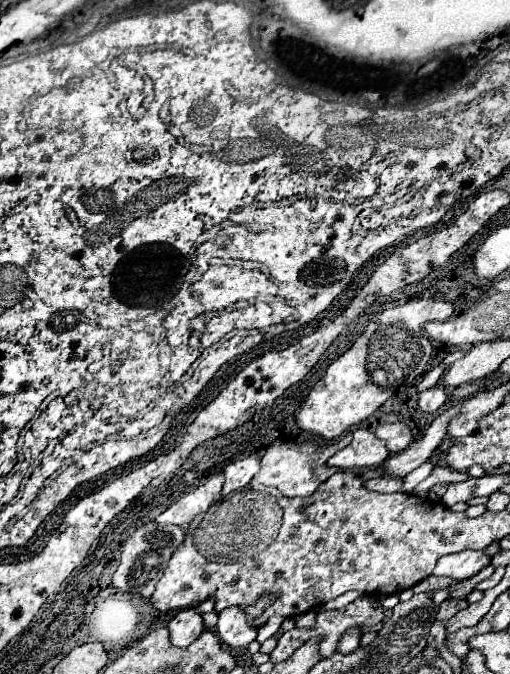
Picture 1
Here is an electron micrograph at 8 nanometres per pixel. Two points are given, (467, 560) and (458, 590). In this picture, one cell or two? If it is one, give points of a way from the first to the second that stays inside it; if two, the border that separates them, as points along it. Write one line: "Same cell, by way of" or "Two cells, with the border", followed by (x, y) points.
Two cells, with the border (459, 581), (463, 581), (474, 577), (474, 575), (477, 575), (481, 570), (484, 570), (489, 564)

